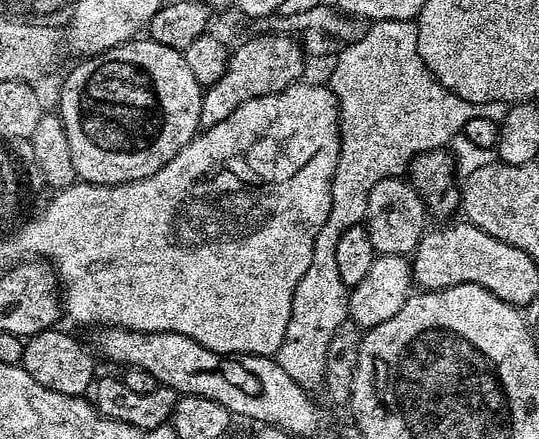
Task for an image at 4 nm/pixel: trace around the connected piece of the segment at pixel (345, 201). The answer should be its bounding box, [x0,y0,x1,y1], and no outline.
[274,21,509,387]

